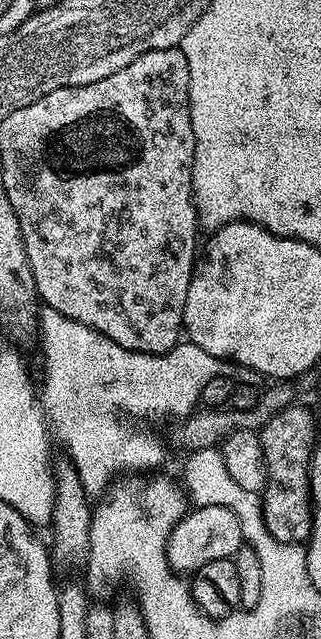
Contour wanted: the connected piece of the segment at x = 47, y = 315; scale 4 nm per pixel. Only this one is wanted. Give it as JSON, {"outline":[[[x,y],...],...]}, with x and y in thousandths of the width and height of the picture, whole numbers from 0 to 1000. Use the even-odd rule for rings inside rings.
{"outline":[[[128,477],[118,485],[121,529],[125,548],[137,552],[137,606],[125,610],[125,623],[162,653],[165,676],[199,690],[209,715],[234,729],[262,768],[280,776],[318,772],[358,742],[386,742],[396,736],[474,736],[511,723],[508,695],[483,692],[442,668],[408,667],[393,656],[374,654],[374,642],[417,654],[511,654],[526,648],[545,657],[570,657],[623,635],[629,607],[642,607],[667,588],[738,590],[738,568],[654,557],[654,551],[617,545],[601,535],[564,532],[526,554],[417,551],[143,477]]]}

